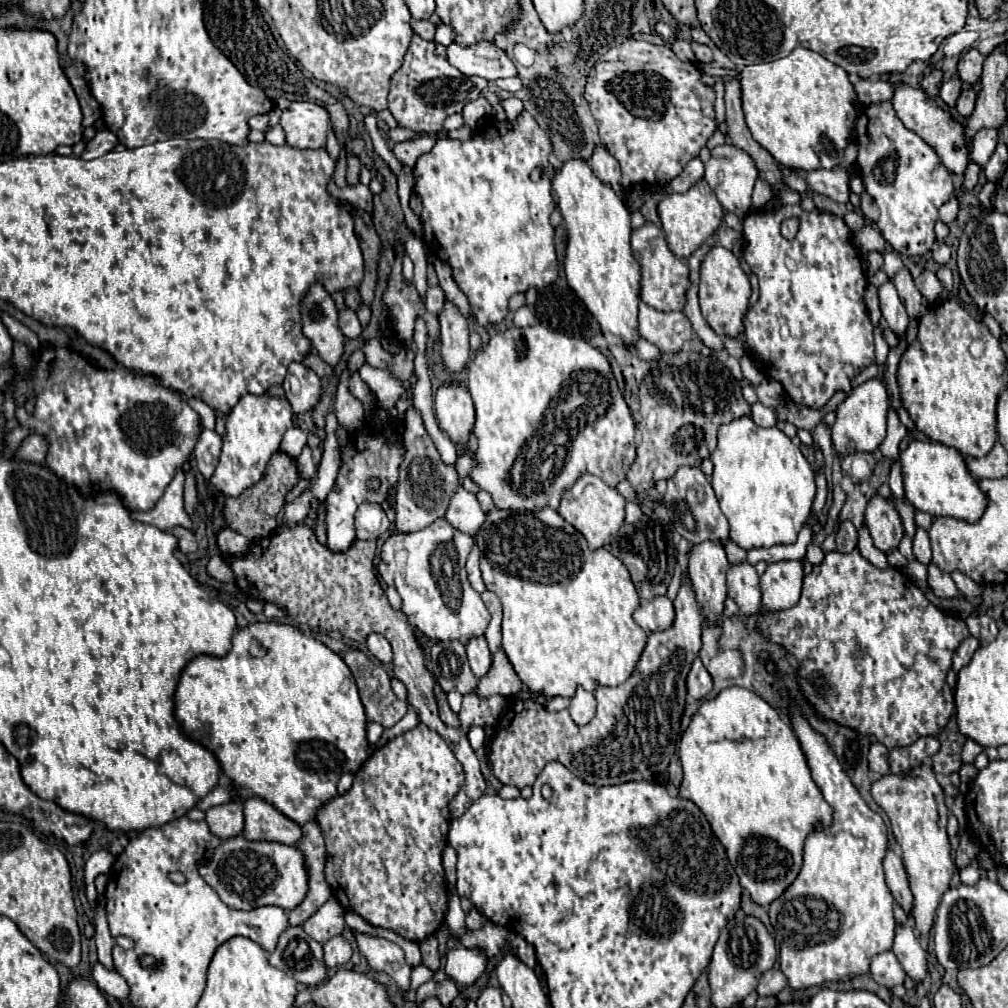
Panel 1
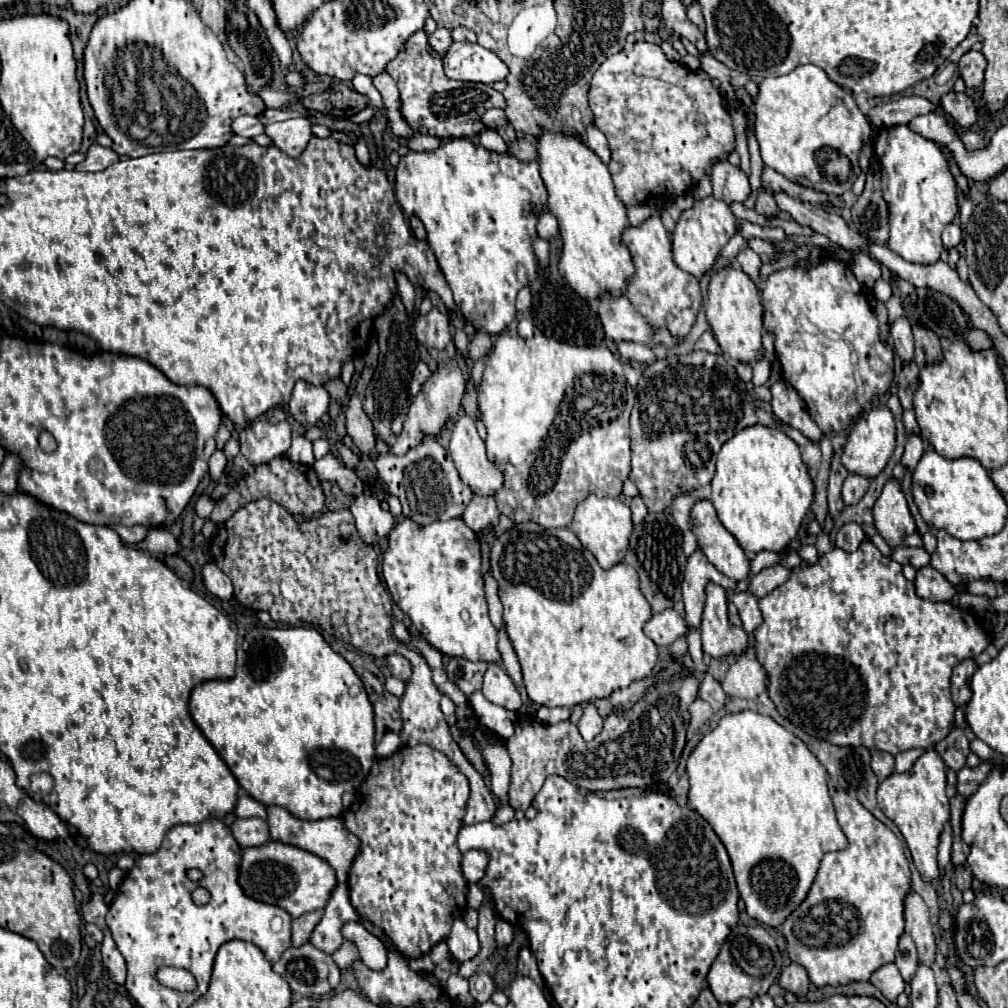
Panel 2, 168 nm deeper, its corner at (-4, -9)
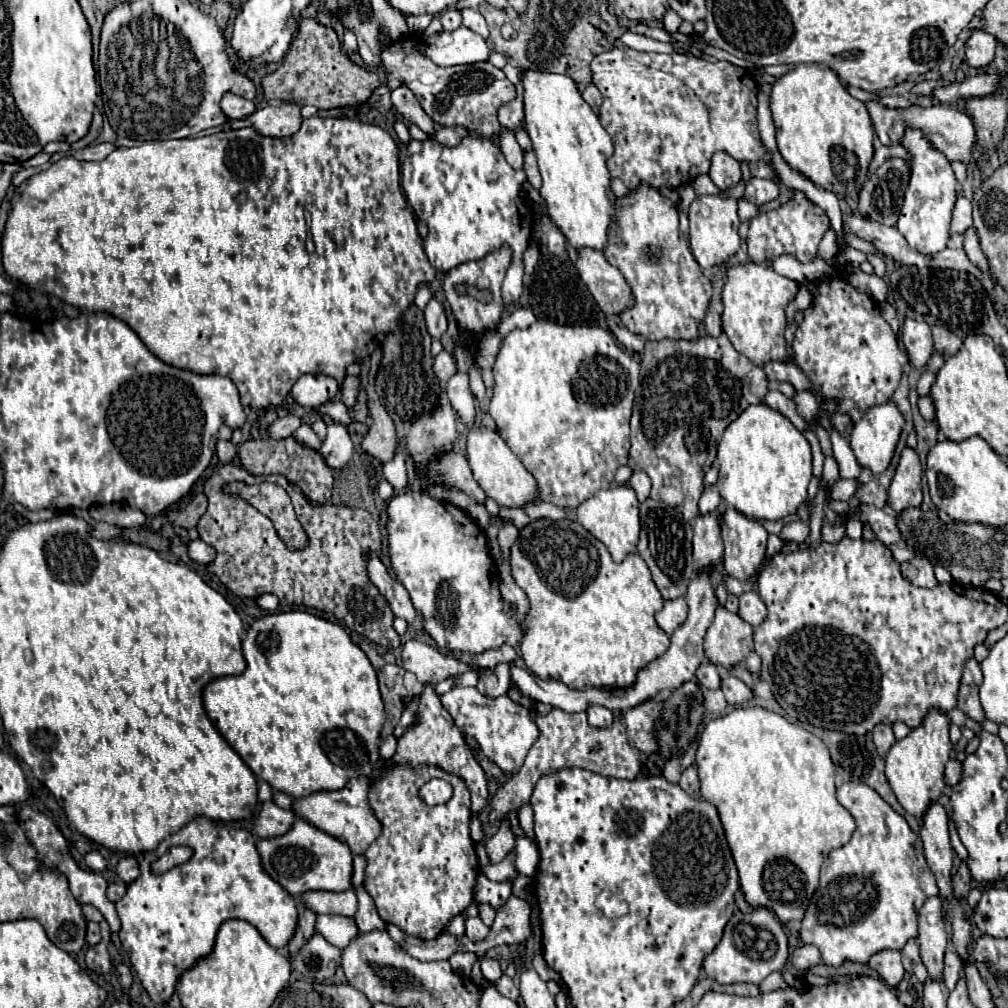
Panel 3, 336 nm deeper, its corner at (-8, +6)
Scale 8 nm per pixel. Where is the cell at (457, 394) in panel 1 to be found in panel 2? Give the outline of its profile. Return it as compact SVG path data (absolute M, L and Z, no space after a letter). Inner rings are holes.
M464 415L454 423L448 451L460 479L472 489L474 495L494 497L496 491L504 487L504 475L494 463L488 461L486 445L478 435L472 417Z

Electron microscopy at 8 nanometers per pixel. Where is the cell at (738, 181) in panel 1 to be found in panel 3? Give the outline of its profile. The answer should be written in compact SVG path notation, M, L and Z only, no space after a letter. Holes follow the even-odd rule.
M716 152L712 156L712 166L710 166L710 178L712 182L722 188L722 190L728 190L728 188L734 188L740 178L742 178L742 172L740 172L740 162L734 160L730 154L726 152Z

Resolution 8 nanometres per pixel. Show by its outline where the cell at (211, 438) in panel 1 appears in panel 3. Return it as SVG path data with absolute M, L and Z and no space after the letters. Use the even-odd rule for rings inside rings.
M220 440L218 446L216 446L216 454L218 454L222 464L228 464L236 456L236 446L232 446L232 442L222 442Z

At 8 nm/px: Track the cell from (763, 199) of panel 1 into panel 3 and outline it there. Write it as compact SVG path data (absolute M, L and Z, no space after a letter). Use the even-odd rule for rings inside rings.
M752 178L746 186L744 198L752 204L766 204L776 200L780 194L780 186L772 180L760 180L760 178Z

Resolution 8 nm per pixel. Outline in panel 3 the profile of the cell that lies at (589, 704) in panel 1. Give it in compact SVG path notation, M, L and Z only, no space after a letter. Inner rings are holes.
M590 706L586 714L588 714L590 726L596 726L596 728L608 728L614 720L614 714L604 706Z

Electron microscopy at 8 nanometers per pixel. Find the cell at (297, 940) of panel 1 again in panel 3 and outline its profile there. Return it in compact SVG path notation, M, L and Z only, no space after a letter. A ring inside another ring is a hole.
M314 934L296 954L290 954L288 960L294 970L312 982L322 982L332 978L340 966L342 952L328 944L322 934Z

